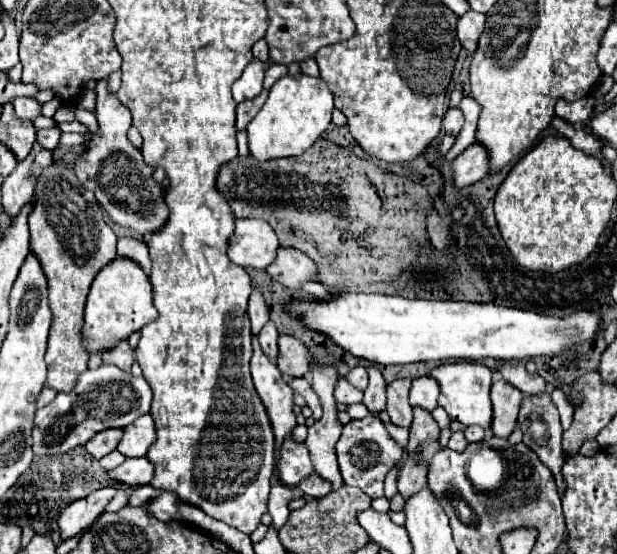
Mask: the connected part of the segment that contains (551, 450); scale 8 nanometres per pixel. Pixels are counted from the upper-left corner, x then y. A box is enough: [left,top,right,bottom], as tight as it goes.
[519,394,565,494]

